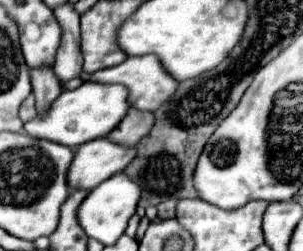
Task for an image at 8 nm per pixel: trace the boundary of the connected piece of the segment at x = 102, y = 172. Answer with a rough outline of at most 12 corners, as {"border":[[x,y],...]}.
{"border":[[83,143],[69,165],[69,189],[95,189],[121,173],[133,147]]}

